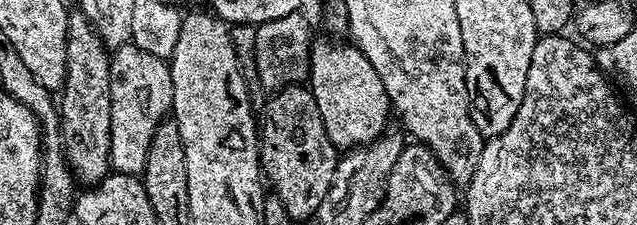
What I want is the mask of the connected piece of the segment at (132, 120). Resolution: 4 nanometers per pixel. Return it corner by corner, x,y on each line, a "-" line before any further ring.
131,41
120,45
110,56
109,102
109,160
112,168
119,173
144,174
151,139
173,104
168,64
162,58
143,51

